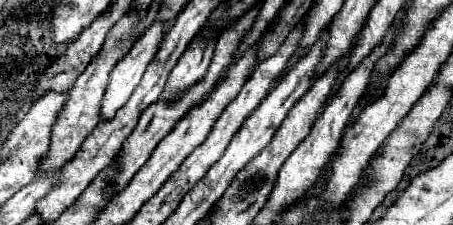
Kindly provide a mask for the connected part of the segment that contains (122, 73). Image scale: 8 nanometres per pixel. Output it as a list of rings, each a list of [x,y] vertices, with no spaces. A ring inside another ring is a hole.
[[[157,22],[151,24],[151,28],[147,28],[145,34],[131,46],[127,56],[123,56],[117,62],[117,66],[109,76],[109,84],[105,88],[105,96],[101,102],[101,110],[99,110],[101,122],[113,120],[117,110],[125,106],[125,102],[131,98],[133,90],[137,88],[147,64],[153,60],[167,30],[169,26]]]

